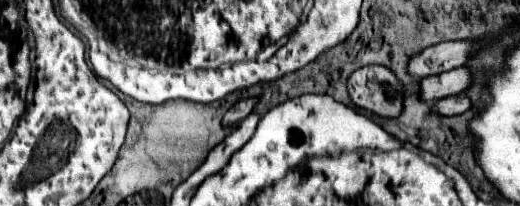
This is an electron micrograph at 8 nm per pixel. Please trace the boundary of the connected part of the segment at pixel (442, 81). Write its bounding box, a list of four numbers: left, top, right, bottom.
[420,66,470,102]

